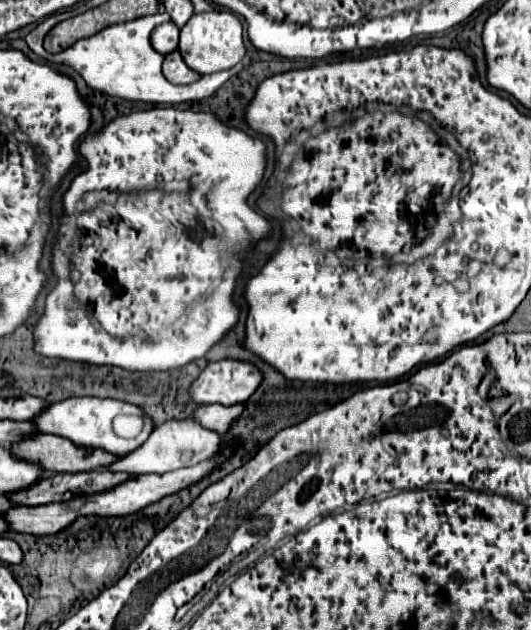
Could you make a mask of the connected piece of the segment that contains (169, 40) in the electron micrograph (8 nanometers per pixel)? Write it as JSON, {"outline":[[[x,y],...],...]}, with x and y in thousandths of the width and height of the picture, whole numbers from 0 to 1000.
{"outline":[[[309,35],[286,51],[286,76],[301,86],[320,86],[335,76],[335,44],[328,35]]]}

